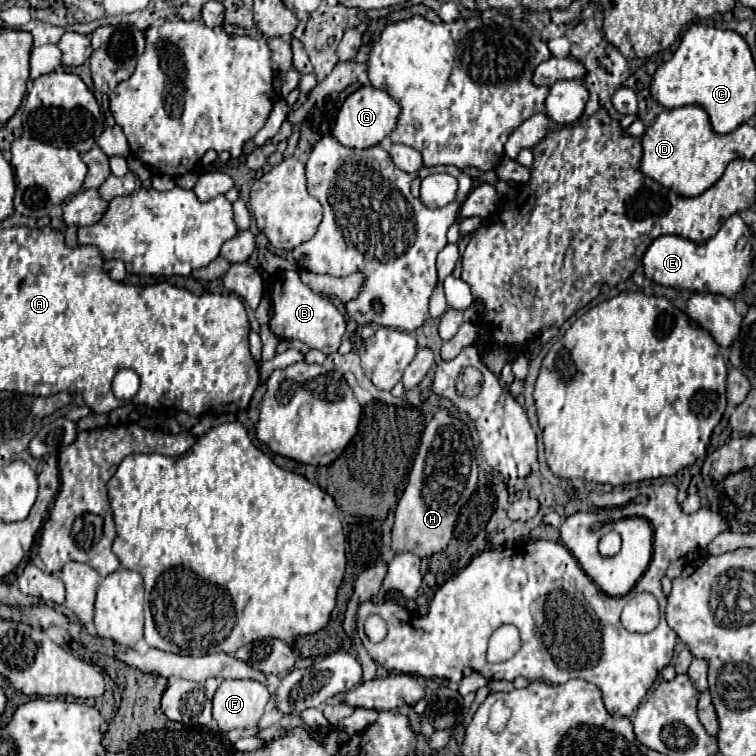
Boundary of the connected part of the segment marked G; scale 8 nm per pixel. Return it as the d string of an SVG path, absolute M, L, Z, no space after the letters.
M366 85L366 87L360 87L358 91L354 91L352 95L346 97L346 101L342 103L342 107L336 115L336 125L332 129L332 135L344 147L366 149L366 147L378 145L396 127L398 113L400 113L400 107L388 93Z

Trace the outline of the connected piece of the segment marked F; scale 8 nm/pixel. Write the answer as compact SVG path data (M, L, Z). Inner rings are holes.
M224 679L214 693L212 715L218 721L222 733L228 733L230 729L236 729L236 727L240 727L240 729L256 727L262 713L264 713L268 699L270 699L270 693L260 681L254 681L254 679Z

